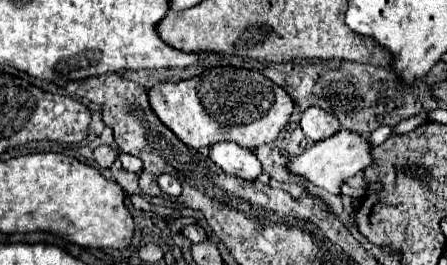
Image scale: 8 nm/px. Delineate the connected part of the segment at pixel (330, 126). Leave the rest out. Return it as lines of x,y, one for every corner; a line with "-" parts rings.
308,107
300,117
300,129
312,141
322,141
340,131
340,123
332,113
326,113
318,107

